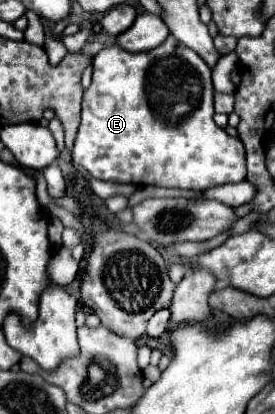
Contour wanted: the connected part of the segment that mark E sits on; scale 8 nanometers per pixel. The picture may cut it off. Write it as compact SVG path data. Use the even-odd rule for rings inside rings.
M165 39L159 47L153 51L143 53L129 53L119 49L117 45L101 49L93 57L93 81L89 89L83 93L83 115L81 125L73 143L73 163L81 165L91 177L101 181L113 181L113 183L133 183L133 185L155 185L155 187L179 187L179 189L209 189L223 183L237 183L243 181L247 175L245 169L245 149L243 143L235 137L229 137L225 129L217 127L213 121L213 85L211 85L211 69L207 63L189 47L179 43L177 39Z

